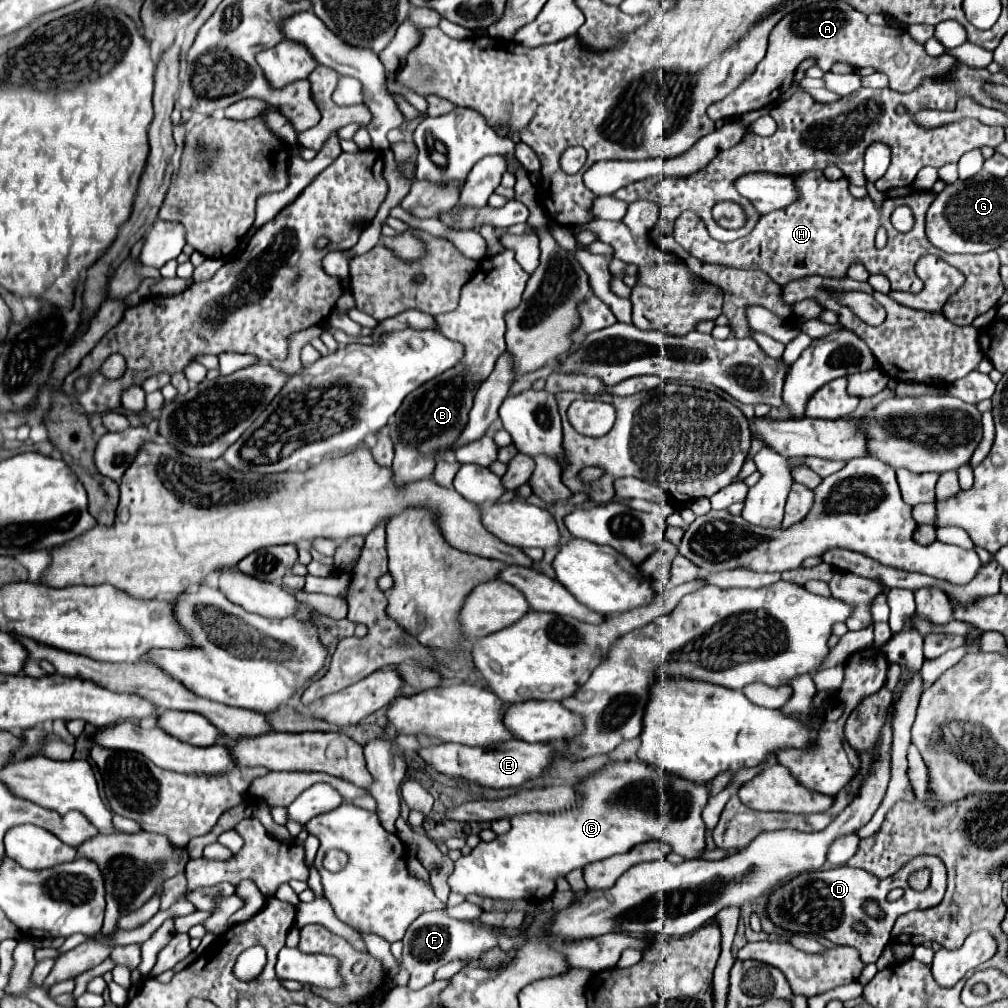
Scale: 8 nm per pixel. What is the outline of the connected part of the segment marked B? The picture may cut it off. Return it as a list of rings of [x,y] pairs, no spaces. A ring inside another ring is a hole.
[[[510,249],[504,251],[502,255],[484,259],[478,267],[488,269],[478,269],[476,275],[464,285],[460,305],[450,313],[436,317],[440,325],[438,331],[444,333],[448,339],[460,341],[466,347],[464,359],[448,373],[442,373],[440,377],[412,391],[388,423],[396,451],[392,465],[394,471],[392,479],[396,487],[432,475],[436,467],[436,457],[432,453],[436,453],[436,449],[448,449],[450,445],[454,445],[454,441],[460,437],[460,433],[468,423],[472,399],[466,399],[466,391],[476,391],[480,383],[492,373],[496,357],[500,357],[500,353],[506,351],[504,313],[516,307],[516,303],[520,303],[520,297],[524,293],[530,275],[518,265]]]

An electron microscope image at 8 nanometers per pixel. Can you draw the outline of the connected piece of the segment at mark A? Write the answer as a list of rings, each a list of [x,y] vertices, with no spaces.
[[[822,1],[796,9],[780,19],[770,33],[766,57],[756,65],[754,75],[746,77],[722,101],[710,105],[708,115],[714,121],[732,119],[776,103],[790,89],[796,67],[808,57],[816,57],[818,67],[822,67],[824,71],[830,71],[830,67],[838,61],[848,63],[854,69],[874,67],[880,73],[888,75],[890,89],[898,93],[910,93],[922,83],[924,77],[942,77],[948,69],[952,69],[952,65],[956,65],[956,59],[948,55],[930,57],[922,45],[912,41],[910,35],[904,35],[896,27],[870,25],[864,13],[856,11],[844,1]]]

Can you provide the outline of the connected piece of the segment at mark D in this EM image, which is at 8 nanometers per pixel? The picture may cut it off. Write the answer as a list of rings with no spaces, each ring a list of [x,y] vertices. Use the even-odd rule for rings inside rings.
[[[918,855],[918,857],[910,859],[898,873],[894,873],[888,879],[878,879],[862,869],[842,865],[836,869],[820,869],[820,871],[800,873],[798,877],[790,879],[788,883],[776,887],[768,895],[766,915],[776,927],[780,927],[788,933],[820,935],[820,937],[830,939],[834,945],[854,947],[854,949],[858,949],[864,965],[868,965],[868,963],[876,963],[878,957],[882,955],[884,947],[890,943],[890,931],[900,915],[904,915],[908,911],[916,911],[916,909],[936,907],[942,901],[944,891],[946,891],[946,867],[940,861],[940,857],[934,857],[934,855]],[[920,865],[928,865],[932,869],[932,879],[930,879],[930,885],[926,891],[916,893],[916,891],[908,889],[908,883],[904,881],[904,877],[908,877],[908,873],[912,873],[912,869],[920,869]],[[896,877],[900,877],[898,883],[894,883]],[[894,887],[902,887],[904,895],[898,901],[890,903],[890,901],[886,901],[886,895]],[[870,897],[876,899],[876,903],[884,909],[884,913],[886,913],[884,921],[872,921],[870,917],[864,917],[864,911],[860,907]],[[852,917],[854,917],[854,921],[860,921],[866,925],[866,929],[868,929],[866,935],[856,933],[856,929],[852,929]]]

